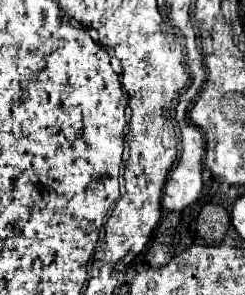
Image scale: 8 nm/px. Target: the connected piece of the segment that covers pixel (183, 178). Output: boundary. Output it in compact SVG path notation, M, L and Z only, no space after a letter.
M188 119L178 121L182 131L182 155L164 187L162 205L168 211L180 211L192 205L202 193L204 135Z

